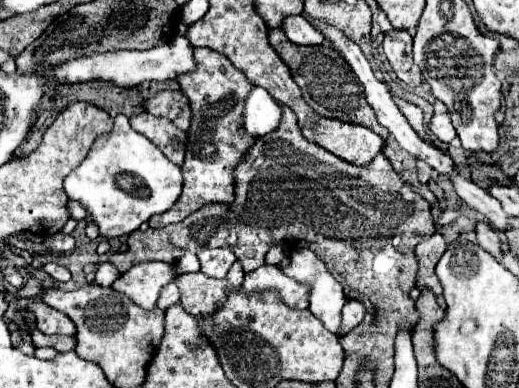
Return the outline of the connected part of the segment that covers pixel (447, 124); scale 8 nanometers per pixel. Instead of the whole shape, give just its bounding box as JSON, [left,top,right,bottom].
[429,113,455,143]

